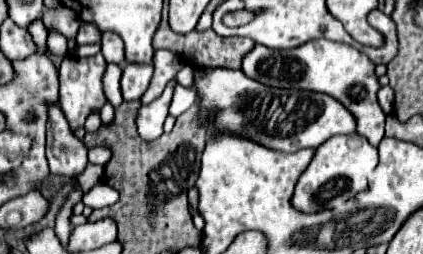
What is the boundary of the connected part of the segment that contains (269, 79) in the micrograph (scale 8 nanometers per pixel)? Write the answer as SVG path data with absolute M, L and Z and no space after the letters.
M313 39L291 51L275 51L257 45L243 59L243 71L247 77L281 89L303 89L319 91L341 101L357 119L357 133L367 137L373 147L377 147L385 135L385 113L377 103L379 79L375 75L375 65L367 55L351 45L335 43L329 39Z

